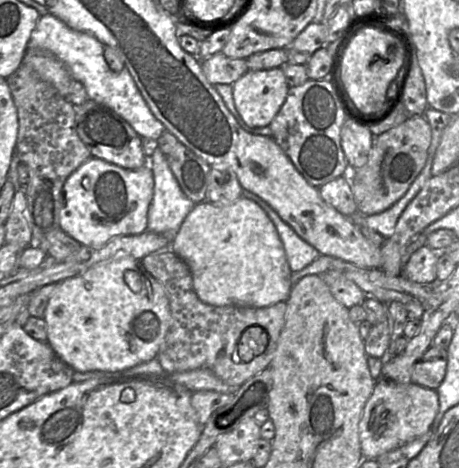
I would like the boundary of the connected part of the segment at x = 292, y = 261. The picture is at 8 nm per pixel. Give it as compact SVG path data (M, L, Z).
M242 189L242 196L257 203L274 224L292 272L302 270L320 256L319 251L300 238L263 199L245 189Z

